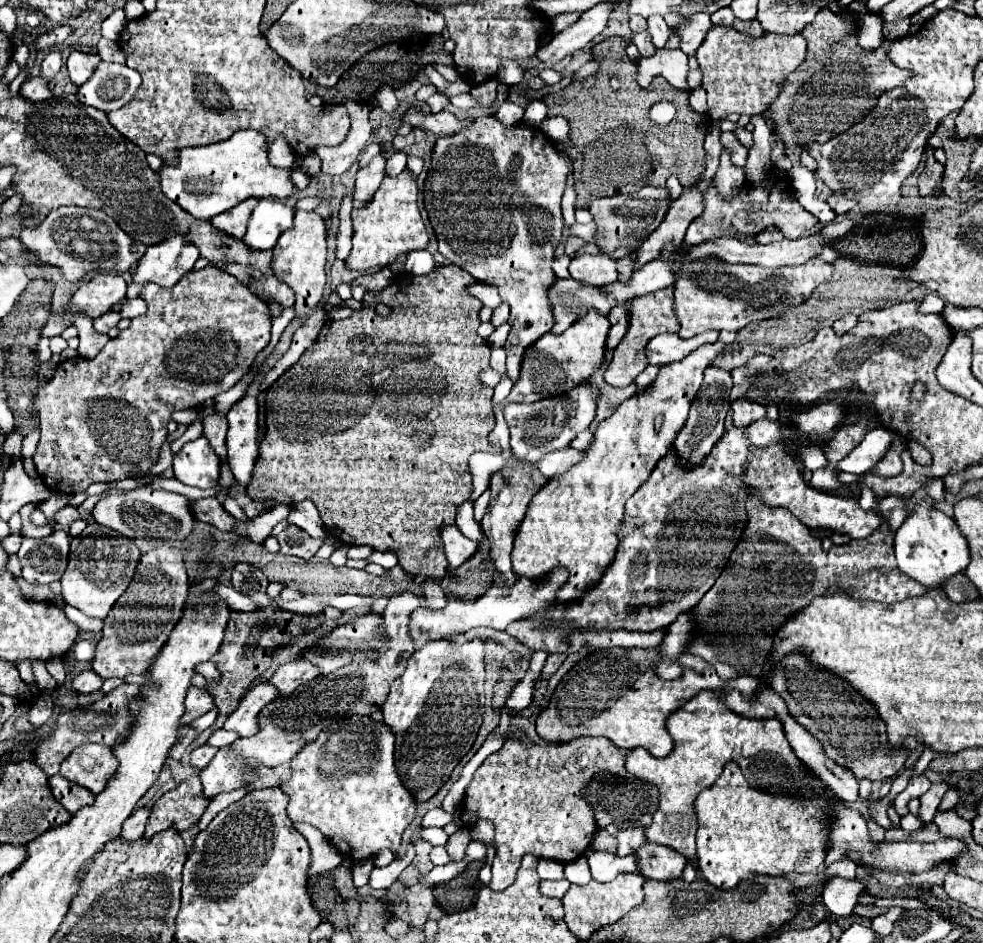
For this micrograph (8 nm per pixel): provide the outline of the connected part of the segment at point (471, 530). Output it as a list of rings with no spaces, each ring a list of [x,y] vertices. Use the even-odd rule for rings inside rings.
[[[465,501],[461,507],[459,507],[459,513],[457,513],[457,529],[471,541],[475,543],[481,543],[483,541],[483,531],[479,527],[479,523],[473,519],[473,503],[471,501]]]

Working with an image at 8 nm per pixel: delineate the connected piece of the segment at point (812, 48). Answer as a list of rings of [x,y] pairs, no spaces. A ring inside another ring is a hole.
[[[829,9],[819,11],[801,35],[807,39],[807,59],[787,77],[781,95],[767,111],[787,149],[805,147],[813,141],[823,143],[847,131],[847,127],[853,127],[857,119],[863,119],[873,109],[883,91],[899,87],[911,75],[909,71],[893,67],[887,59],[885,51],[893,41],[885,39],[877,51],[865,51],[857,45],[857,25],[843,23],[841,17]]]

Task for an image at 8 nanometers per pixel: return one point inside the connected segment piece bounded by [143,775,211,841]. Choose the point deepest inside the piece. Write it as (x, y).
(180, 808)

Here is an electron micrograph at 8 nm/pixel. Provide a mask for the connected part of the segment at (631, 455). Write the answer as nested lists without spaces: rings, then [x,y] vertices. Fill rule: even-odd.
[[[722,331],[719,335],[719,341],[713,345],[703,345],[695,349],[691,355],[685,359],[661,367],[657,379],[653,381],[651,389],[641,395],[633,395],[631,399],[623,401],[619,409],[605,421],[599,423],[595,431],[595,441],[591,447],[585,451],[587,455],[581,459],[581,463],[573,465],[567,473],[551,479],[537,495],[533,495],[525,519],[521,523],[521,533],[517,531],[515,535],[515,547],[513,547],[513,573],[517,577],[527,577],[527,579],[545,579],[549,571],[555,567],[565,567],[569,571],[569,579],[565,581],[565,587],[557,591],[557,601],[559,603],[569,603],[581,597],[583,591],[595,587],[599,579],[605,573],[605,567],[613,561],[619,539],[617,539],[617,529],[623,523],[625,515],[625,501],[649,479],[651,471],[663,459],[673,445],[675,437],[679,435],[679,429],[685,425],[685,417],[689,413],[691,401],[703,383],[703,371],[705,367],[711,365],[713,357],[727,345],[733,343],[737,333]],[[657,415],[663,415],[663,427],[661,431],[655,431],[653,421]]]

